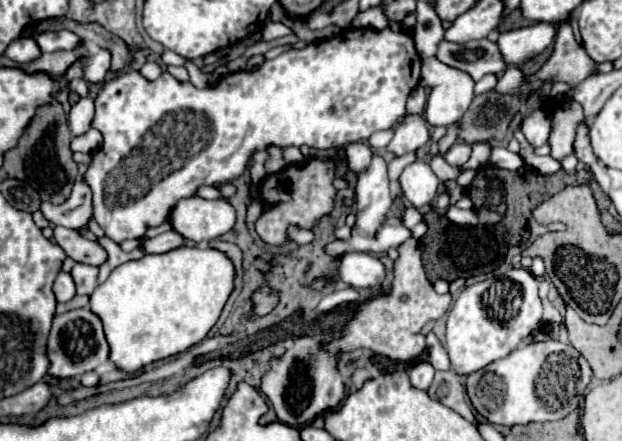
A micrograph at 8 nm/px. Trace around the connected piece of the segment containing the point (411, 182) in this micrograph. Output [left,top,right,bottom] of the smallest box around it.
[399,160,439,208]

